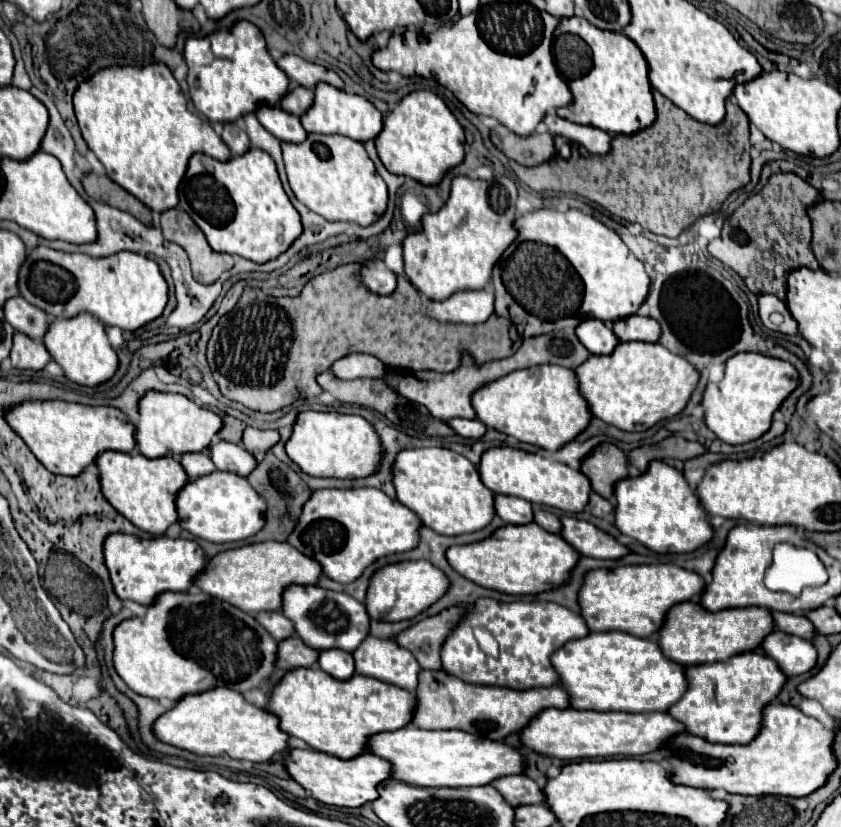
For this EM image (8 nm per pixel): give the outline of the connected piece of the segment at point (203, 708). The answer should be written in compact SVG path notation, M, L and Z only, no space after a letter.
M210 689L200 695L188 695L182 701L176 703L174 709L166 711L156 723L154 723L154 733L160 741L170 743L174 747L192 751L196 755L226 755L232 759L244 759L252 763L270 763L276 753L284 753L288 749L288 735L280 729L278 717L266 709L260 709L244 699L242 693L236 693L232 689Z

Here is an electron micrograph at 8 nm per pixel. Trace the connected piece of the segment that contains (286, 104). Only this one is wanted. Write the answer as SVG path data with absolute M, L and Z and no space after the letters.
M292 87L288 95L280 101L280 107L296 117L304 115L310 109L310 103L314 103L314 91L306 87Z

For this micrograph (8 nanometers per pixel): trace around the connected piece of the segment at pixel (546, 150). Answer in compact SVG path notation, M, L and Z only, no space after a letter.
M498 125L492 129L490 139L508 159L526 167L546 163L556 155L550 133L532 133L528 137L520 137L508 131L504 125Z

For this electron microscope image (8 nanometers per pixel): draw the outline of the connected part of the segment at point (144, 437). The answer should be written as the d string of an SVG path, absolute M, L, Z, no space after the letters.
M148 391L140 401L140 423L136 427L136 441L142 455L150 459L174 457L182 453L198 453L210 447L212 437L224 427L222 417L210 409L198 407L192 399L174 393Z

